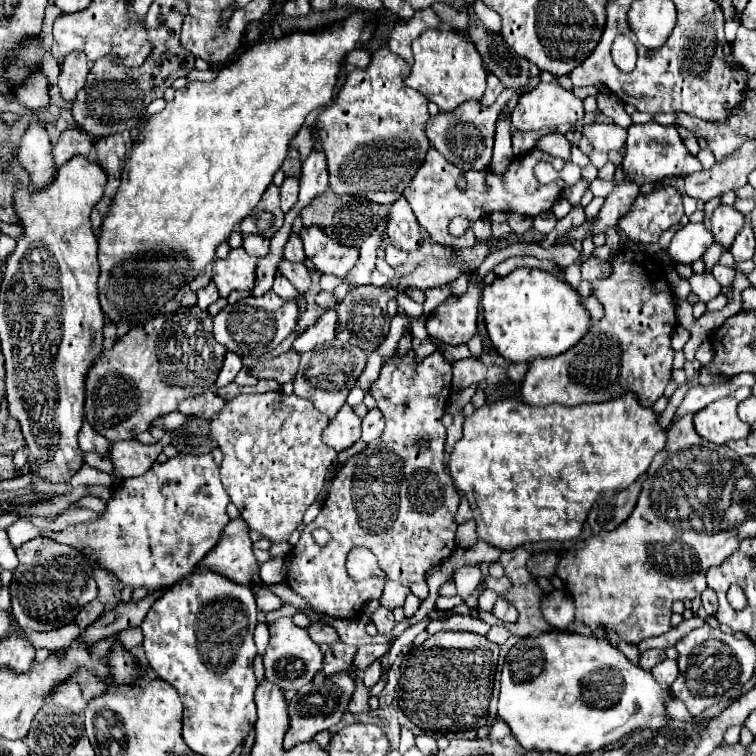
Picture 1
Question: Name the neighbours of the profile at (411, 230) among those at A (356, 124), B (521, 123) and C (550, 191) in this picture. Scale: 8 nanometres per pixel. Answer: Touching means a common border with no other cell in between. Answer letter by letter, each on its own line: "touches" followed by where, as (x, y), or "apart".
A: touches (396, 199)
B: apart
C: touches (413, 212)

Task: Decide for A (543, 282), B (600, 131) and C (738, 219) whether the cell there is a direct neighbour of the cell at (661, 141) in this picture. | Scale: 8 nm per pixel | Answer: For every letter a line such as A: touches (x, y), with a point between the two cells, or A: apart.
A: apart
B: touches (626, 137)
C: apart

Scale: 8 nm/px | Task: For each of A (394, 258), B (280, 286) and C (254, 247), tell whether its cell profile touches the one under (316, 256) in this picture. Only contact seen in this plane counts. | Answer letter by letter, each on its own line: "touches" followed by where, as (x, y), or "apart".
A: apart
B: apart
C: apart

